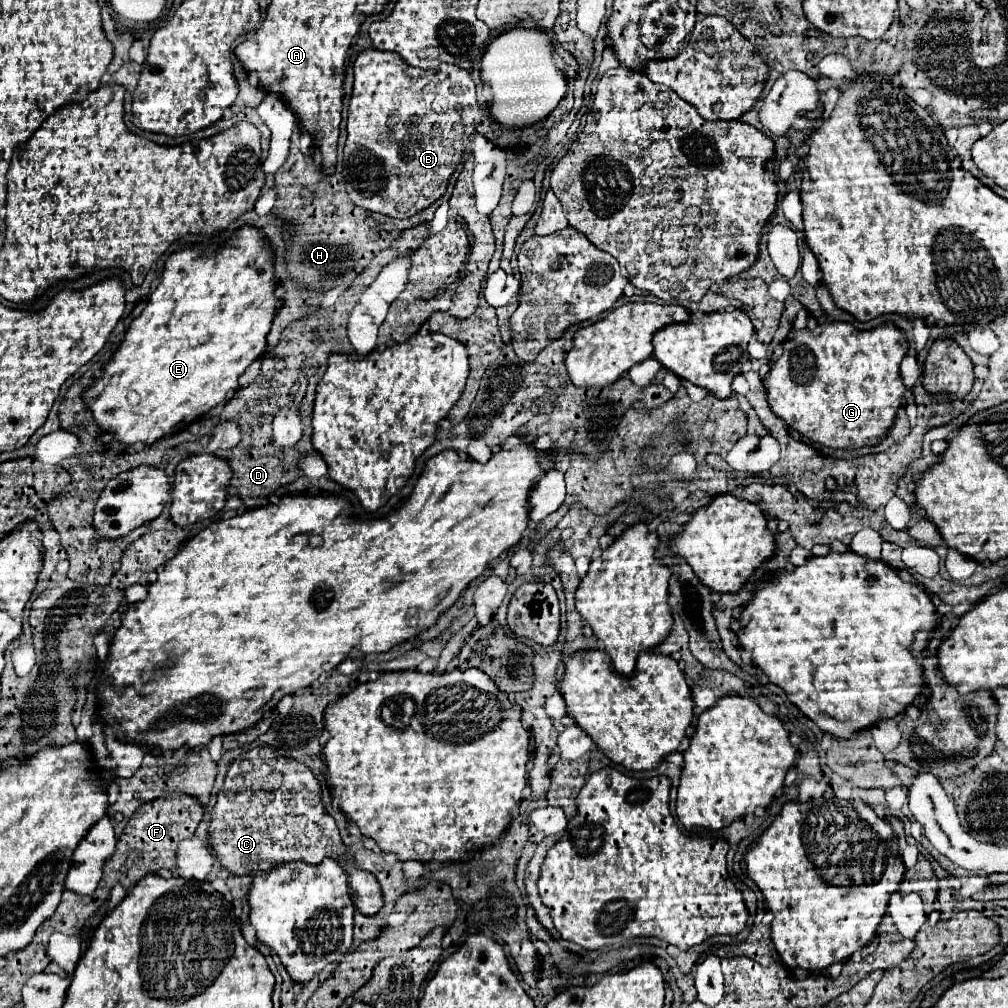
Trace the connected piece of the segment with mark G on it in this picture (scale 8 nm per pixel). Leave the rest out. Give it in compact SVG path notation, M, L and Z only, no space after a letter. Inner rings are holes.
M824 322L814 330L802 328L794 332L792 338L782 344L782 350L782 356L768 374L766 392L770 410L786 422L788 430L810 438L810 442L844 450L874 446L888 436L906 394L906 386L900 378L900 362L908 352L908 342L898 328L886 324L868 332L858 332L846 322Z

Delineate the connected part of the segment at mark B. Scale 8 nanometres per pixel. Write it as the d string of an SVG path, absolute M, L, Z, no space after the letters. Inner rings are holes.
M364 50L358 60L354 62L354 90L352 90L352 98L350 98L350 106L348 106L348 140L344 146L344 178L346 178L346 190L350 200L360 206L366 208L370 212L378 212L378 214L386 214L390 218L410 218L414 214L418 214L420 210L428 208L430 204L434 204L448 188L448 180L452 176L452 172L456 170L456 166L460 164L462 154L466 152L468 146L468 136L476 134L476 126L484 120L484 110L478 106L476 102L476 84L470 78L470 74L464 68L458 66L450 66L450 64L440 64L438 68L414 68L408 66L400 54L394 52L382 52L382 50Z

